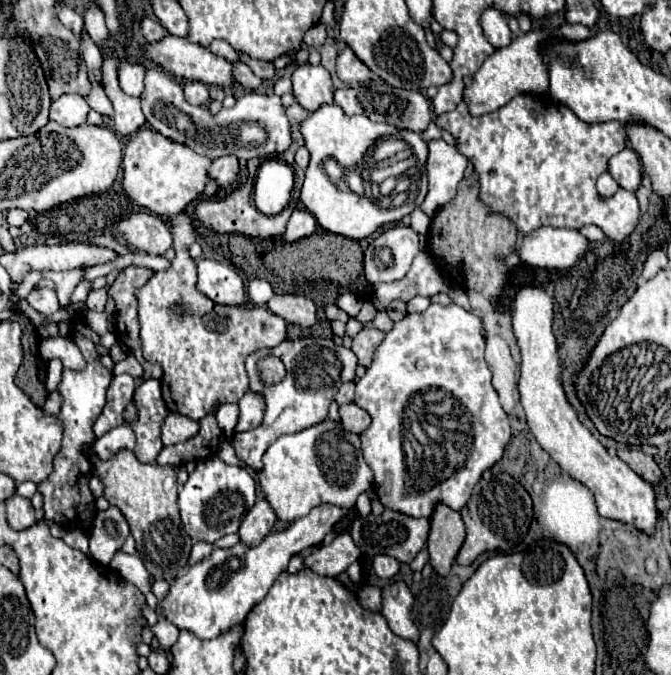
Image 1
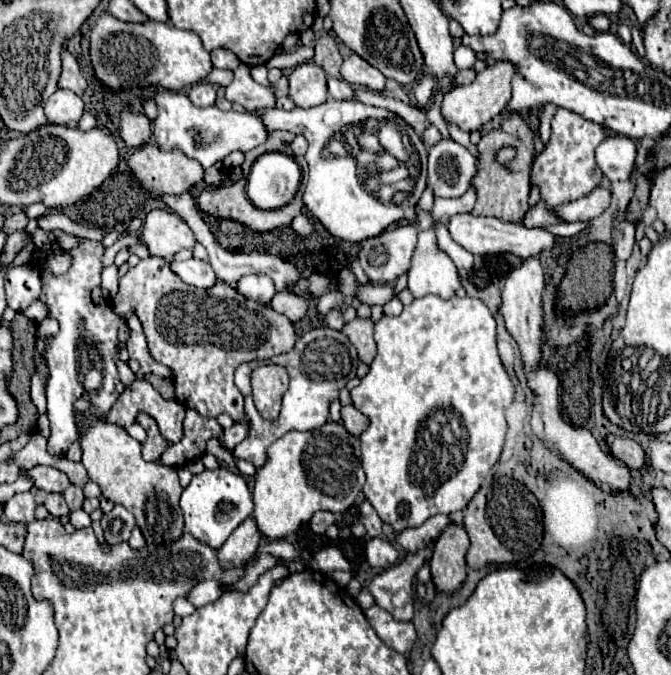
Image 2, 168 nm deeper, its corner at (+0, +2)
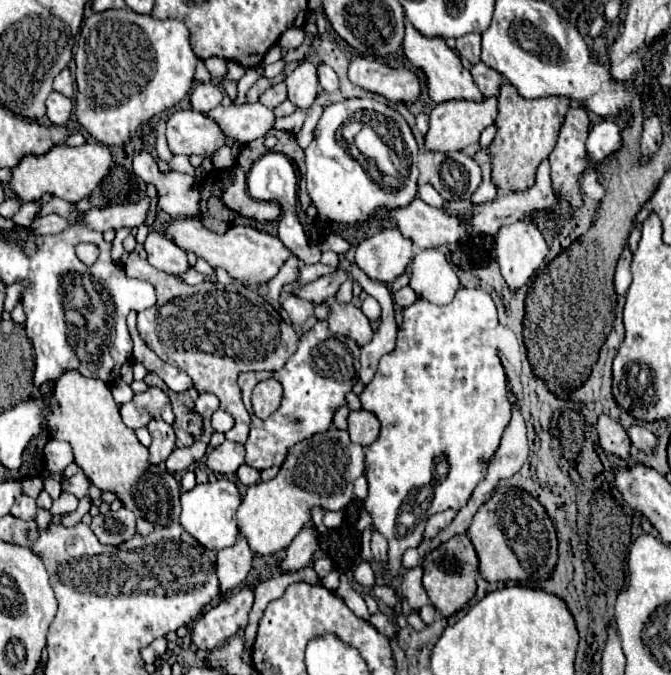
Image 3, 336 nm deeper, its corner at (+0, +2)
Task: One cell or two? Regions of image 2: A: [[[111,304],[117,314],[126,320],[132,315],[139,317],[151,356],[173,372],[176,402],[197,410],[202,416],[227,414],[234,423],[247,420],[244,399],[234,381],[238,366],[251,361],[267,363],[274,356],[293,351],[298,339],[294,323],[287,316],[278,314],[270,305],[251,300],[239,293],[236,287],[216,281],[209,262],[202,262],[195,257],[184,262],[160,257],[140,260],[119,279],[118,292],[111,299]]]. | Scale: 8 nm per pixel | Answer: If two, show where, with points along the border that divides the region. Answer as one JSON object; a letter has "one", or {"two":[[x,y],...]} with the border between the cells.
{"A":{"two":[[167,260],[167,265],[189,285],[206,288],[216,282]]}}

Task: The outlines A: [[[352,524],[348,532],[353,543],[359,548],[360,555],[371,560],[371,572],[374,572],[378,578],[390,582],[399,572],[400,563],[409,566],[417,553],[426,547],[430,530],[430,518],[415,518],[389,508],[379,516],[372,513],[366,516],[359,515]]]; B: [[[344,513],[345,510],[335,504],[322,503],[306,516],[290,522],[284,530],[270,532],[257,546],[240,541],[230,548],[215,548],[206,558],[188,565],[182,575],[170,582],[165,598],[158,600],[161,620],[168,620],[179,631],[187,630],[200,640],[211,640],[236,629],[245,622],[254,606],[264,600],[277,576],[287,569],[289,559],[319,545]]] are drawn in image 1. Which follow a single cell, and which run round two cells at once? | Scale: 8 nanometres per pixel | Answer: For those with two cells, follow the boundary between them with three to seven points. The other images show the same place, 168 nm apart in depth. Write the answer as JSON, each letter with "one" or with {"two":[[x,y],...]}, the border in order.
{"A":{"two":[[370,559],[377,554],[385,554],[394,557],[399,563]]},"B":"one"}

